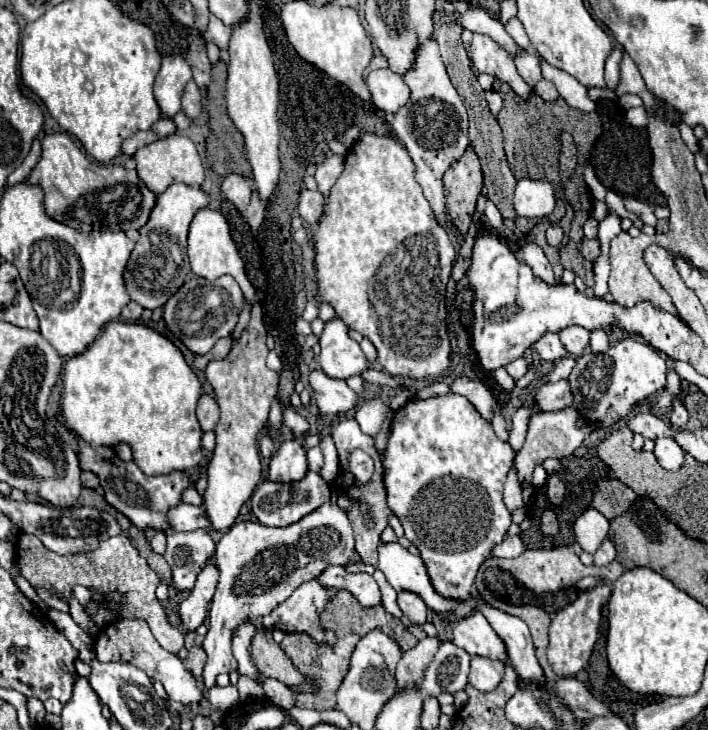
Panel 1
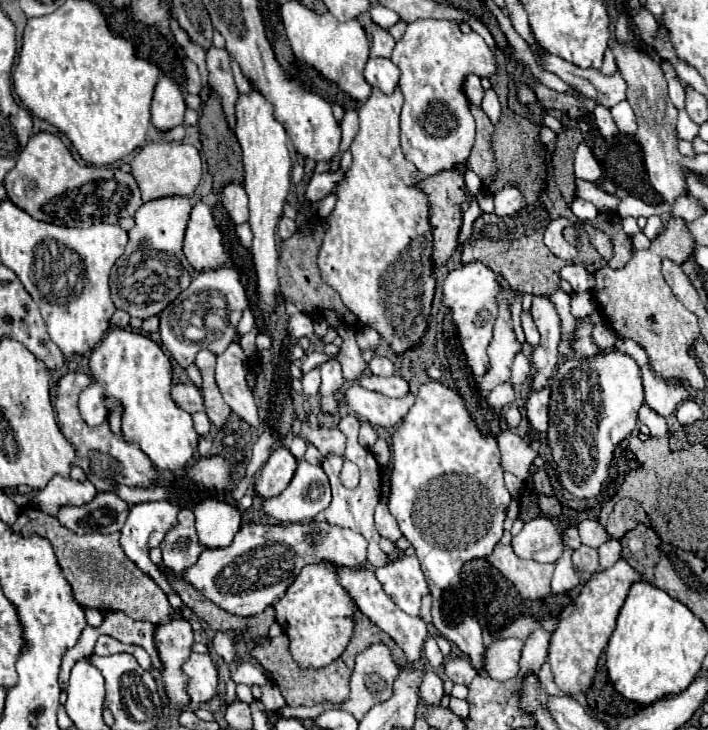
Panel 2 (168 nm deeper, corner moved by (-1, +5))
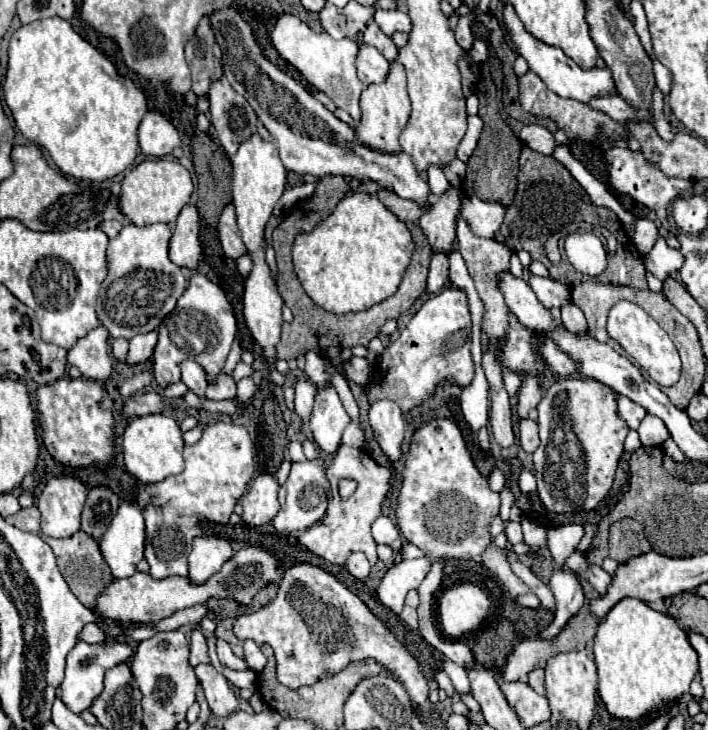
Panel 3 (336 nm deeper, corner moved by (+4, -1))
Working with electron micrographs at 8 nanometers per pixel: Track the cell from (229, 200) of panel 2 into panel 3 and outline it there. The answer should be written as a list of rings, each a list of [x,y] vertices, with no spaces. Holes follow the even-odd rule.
[[[226,205],[220,221],[218,221],[218,237],[220,237],[220,245],[224,249],[224,253],[230,259],[238,259],[242,253],[246,253],[242,237],[240,237],[240,229],[236,225],[236,209],[234,205]]]

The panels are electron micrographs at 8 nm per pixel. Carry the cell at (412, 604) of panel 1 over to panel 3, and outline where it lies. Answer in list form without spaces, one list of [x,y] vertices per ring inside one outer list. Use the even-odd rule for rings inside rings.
[[[428,557],[412,559],[412,561],[400,561],[394,563],[390,569],[386,569],[384,577],[380,579],[380,585],[376,587],[376,595],[382,605],[392,609],[396,615],[404,609],[404,599],[408,591],[418,589],[426,573],[430,571],[432,561]]]

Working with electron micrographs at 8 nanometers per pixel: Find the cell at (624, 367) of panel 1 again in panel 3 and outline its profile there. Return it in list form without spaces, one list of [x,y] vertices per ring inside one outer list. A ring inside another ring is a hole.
[[[580,375],[560,377],[544,391],[538,407],[540,425],[540,445],[534,451],[534,471],[538,479],[538,497],[548,511],[554,513],[574,513],[594,509],[610,491],[618,461],[624,453],[624,441],[628,435],[628,425],[618,417],[618,391],[612,387]]]

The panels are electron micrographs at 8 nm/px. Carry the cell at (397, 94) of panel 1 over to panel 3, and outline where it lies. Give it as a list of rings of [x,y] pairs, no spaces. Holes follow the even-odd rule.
[[[360,45],[356,67],[358,67],[360,81],[366,85],[382,83],[390,71],[390,63],[384,59],[384,55],[380,55],[380,51],[368,45]]]

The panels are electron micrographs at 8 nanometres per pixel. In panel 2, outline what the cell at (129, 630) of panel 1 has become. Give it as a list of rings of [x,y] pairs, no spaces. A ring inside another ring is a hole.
[[[193,653],[189,663],[183,665],[189,675],[189,695],[195,705],[207,703],[217,695],[217,665],[211,655]]]

